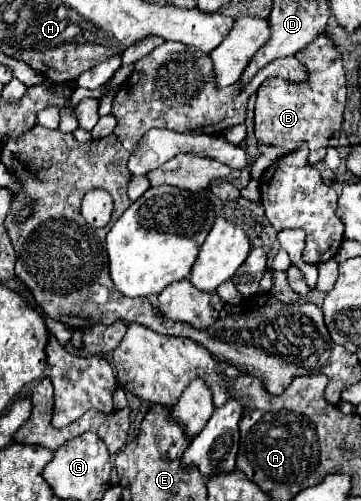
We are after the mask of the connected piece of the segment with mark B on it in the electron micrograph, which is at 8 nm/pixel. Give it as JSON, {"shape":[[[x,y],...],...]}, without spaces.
{"shape":[[[325,36],[313,40],[309,46],[297,52],[295,57],[309,71],[309,80],[299,86],[287,80],[271,78],[259,86],[253,118],[255,138],[265,146],[285,150],[293,150],[305,140],[309,142],[309,164],[315,166],[325,158],[329,140],[343,122],[345,72],[337,48]]]}

